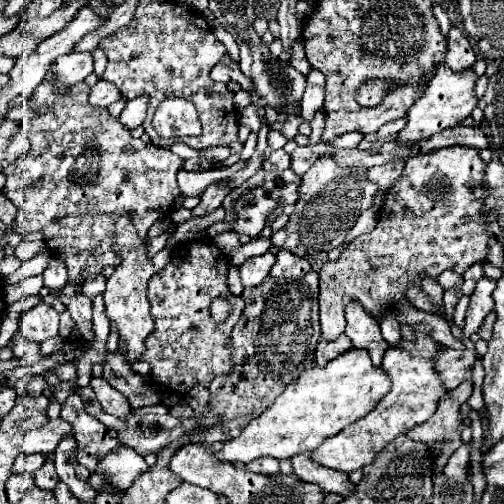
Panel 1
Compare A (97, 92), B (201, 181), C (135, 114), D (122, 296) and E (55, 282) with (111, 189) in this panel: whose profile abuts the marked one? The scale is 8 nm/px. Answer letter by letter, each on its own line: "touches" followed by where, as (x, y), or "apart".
A: touches (91, 104)
B: touches (177, 182)
C: touches (123, 125)
D: touches (112, 236)
E: touches (62, 264)

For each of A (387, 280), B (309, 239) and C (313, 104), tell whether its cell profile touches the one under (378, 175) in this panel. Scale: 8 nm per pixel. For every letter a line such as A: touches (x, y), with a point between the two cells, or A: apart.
A: touches (397, 180)
B: touches (371, 181)
C: apart

